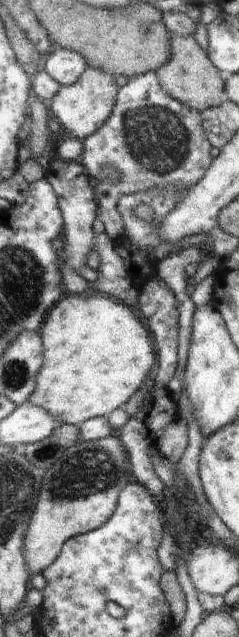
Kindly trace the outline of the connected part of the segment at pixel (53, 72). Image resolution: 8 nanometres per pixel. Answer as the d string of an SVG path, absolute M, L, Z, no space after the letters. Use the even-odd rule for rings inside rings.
M54 45L51 49L44 65L48 75L61 86L76 83L87 67L85 59L79 52L67 50L58 45Z

